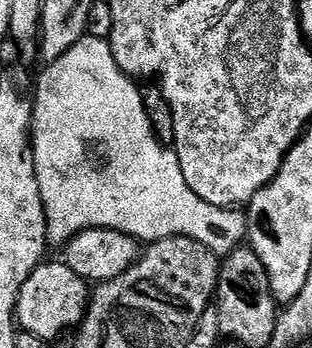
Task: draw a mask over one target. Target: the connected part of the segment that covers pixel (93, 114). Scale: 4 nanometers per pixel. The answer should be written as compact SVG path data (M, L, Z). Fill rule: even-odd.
M91 38L79 39L68 51L68 107L37 107L32 105L32 152L34 169L38 173L38 189L42 193L42 205L48 222L49 244L67 244L73 236L92 228L108 228L128 234L139 242L149 243L171 236L186 236L206 245L217 256L227 257L243 242L246 225L242 221L230 221L235 212L210 205L190 189L181 161L171 146L162 145L156 129L148 129L144 114L149 108L140 96L137 80L126 74L118 65L112 50L96 59L92 68ZM76 135L88 139L90 147L76 151ZM68 187L80 191L72 195L72 203L88 203L88 207L72 207L68 203Z

